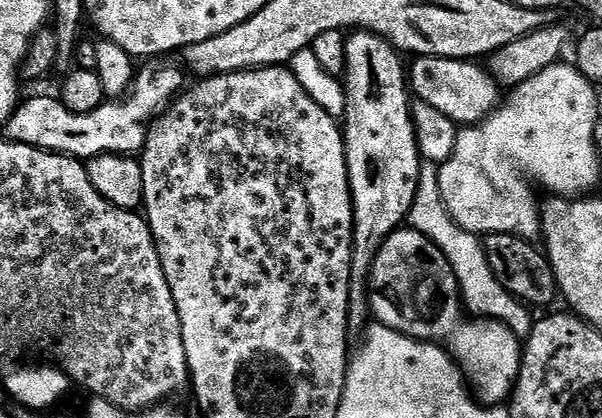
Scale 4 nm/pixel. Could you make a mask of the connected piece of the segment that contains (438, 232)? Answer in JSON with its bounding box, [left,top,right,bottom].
[407,164,534,335]

